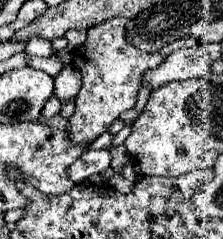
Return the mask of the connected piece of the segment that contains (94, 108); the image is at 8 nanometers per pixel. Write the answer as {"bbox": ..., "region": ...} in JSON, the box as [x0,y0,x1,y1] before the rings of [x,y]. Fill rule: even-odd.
{"bbox":[67,18,197,144],"region":[[[111,18],[111,20],[105,20],[93,28],[89,28],[87,40],[73,52],[73,66],[83,74],[83,86],[75,98],[77,108],[75,108],[75,114],[69,118],[69,130],[67,130],[69,140],[73,144],[93,142],[99,134],[103,134],[111,126],[113,120],[119,118],[121,112],[133,108],[135,100],[137,100],[141,76],[147,70],[163,64],[165,58],[173,50],[189,48],[189,46],[197,44],[197,40],[193,40],[193,38],[175,40],[175,42],[167,44],[165,48],[161,48],[159,52],[147,54],[125,42],[125,38],[123,38],[125,24],[127,24],[125,18]]]}

